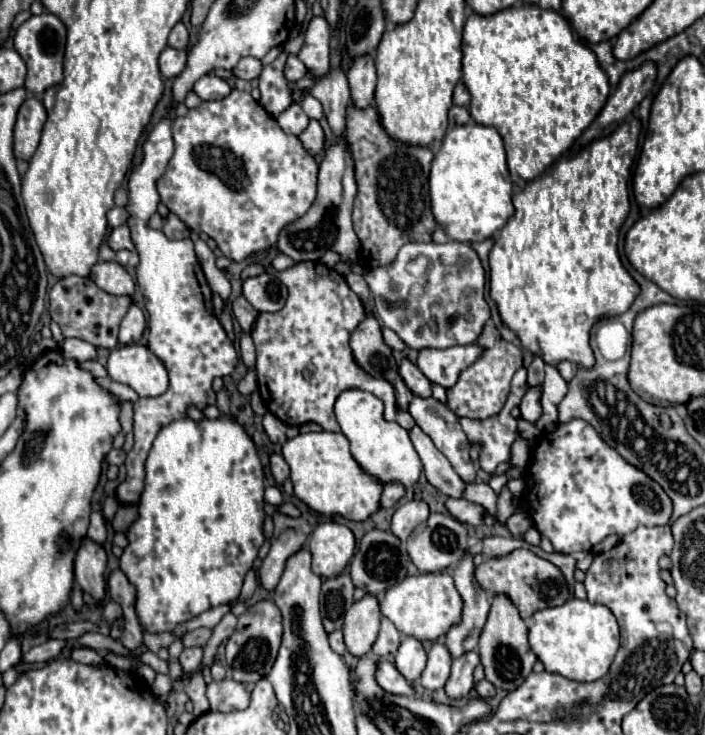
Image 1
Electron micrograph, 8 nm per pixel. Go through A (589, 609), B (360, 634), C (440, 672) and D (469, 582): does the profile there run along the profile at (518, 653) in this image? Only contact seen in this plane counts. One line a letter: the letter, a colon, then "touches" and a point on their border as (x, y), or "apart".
A: touches (529, 644)
B: apart
C: apart
D: touches (484, 623)

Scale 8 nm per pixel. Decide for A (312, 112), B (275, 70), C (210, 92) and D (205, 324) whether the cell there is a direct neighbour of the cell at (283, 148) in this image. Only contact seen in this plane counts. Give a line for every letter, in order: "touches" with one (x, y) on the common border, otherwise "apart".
A: apart
B: touches (266, 110)
C: touches (219, 98)
D: touches (168, 162)

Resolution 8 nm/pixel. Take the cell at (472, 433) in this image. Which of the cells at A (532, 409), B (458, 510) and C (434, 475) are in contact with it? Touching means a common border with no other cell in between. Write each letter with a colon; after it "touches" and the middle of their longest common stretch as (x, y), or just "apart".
A: touches (522, 398)
B: apart
C: apart

